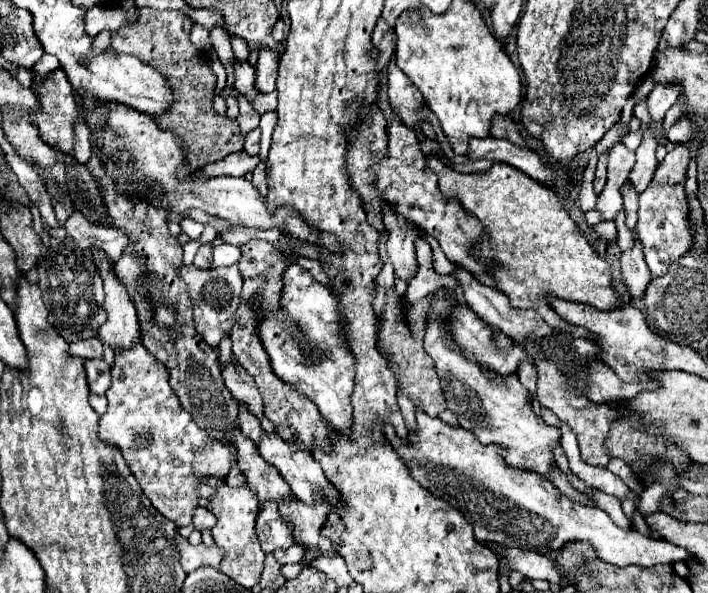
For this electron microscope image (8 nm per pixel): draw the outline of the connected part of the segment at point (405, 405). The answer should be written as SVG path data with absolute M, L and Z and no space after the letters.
M401 391L397 393L397 397L399 397L399 407L401 407L401 413L403 413L403 417L405 417L407 429L415 431L415 405L409 403L409 399L405 399L405 397L401 395Z

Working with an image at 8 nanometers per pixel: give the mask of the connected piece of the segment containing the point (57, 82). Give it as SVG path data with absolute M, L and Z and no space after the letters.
M63 69L51 71L37 85L37 99L39 99L39 109L33 111L33 125L37 125L41 139L45 139L45 143L49 143L51 147L57 145L63 153L73 155L73 143L75 143L73 121L77 117L77 105L75 105L75 97L73 97L73 87Z

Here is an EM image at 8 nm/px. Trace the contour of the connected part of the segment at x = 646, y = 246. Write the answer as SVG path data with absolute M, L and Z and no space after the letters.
M675 145L673 151L659 163L653 181L639 195L639 221L637 235L643 243L644 258L652 278L663 277L669 265L691 249L691 223L689 223L689 203L685 197L685 175L691 153L685 145Z

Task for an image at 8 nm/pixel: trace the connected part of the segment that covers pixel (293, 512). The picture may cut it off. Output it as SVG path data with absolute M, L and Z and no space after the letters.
M295 497L279 503L279 513L293 523L293 539L301 541L303 547L317 547L323 555L335 553L333 543L319 533L329 513L329 505L321 499L315 505L307 505Z

